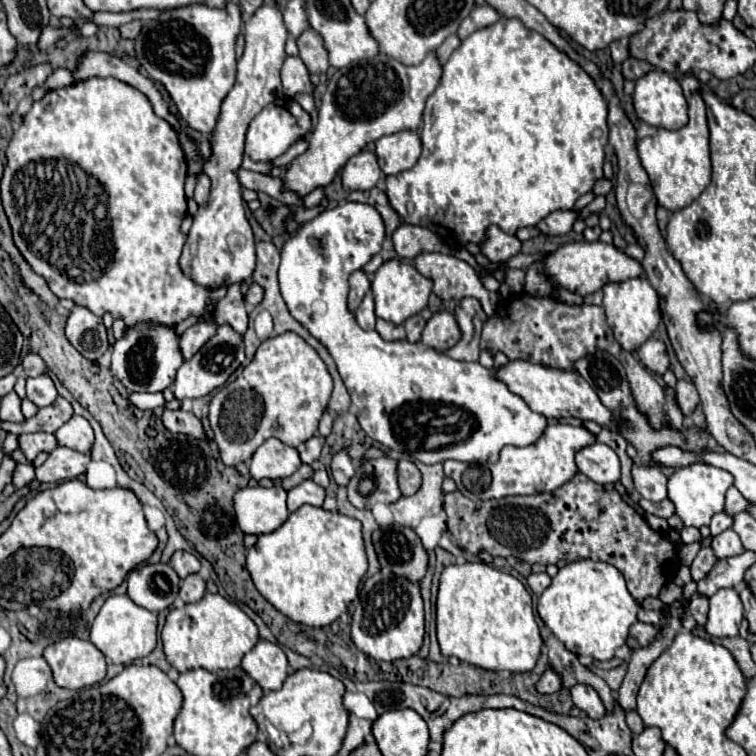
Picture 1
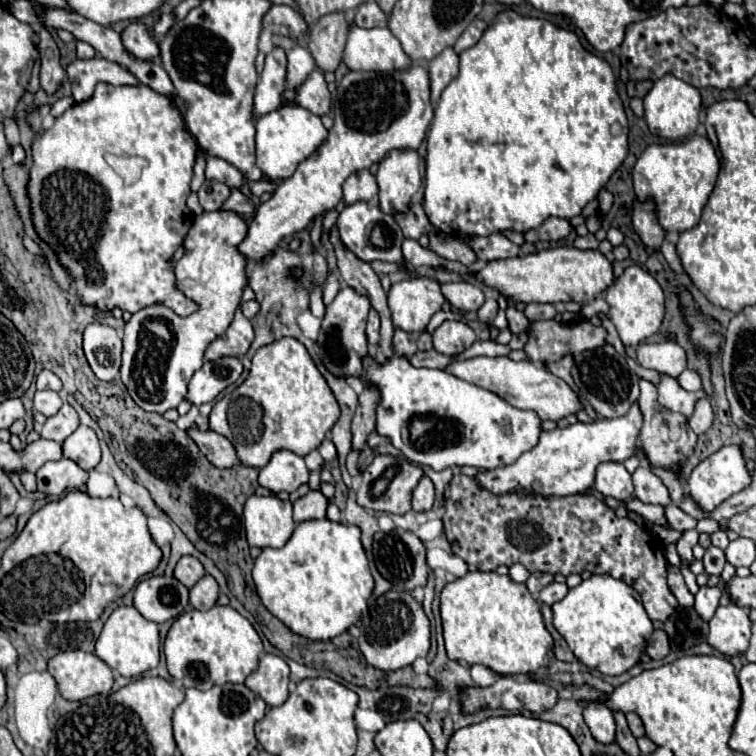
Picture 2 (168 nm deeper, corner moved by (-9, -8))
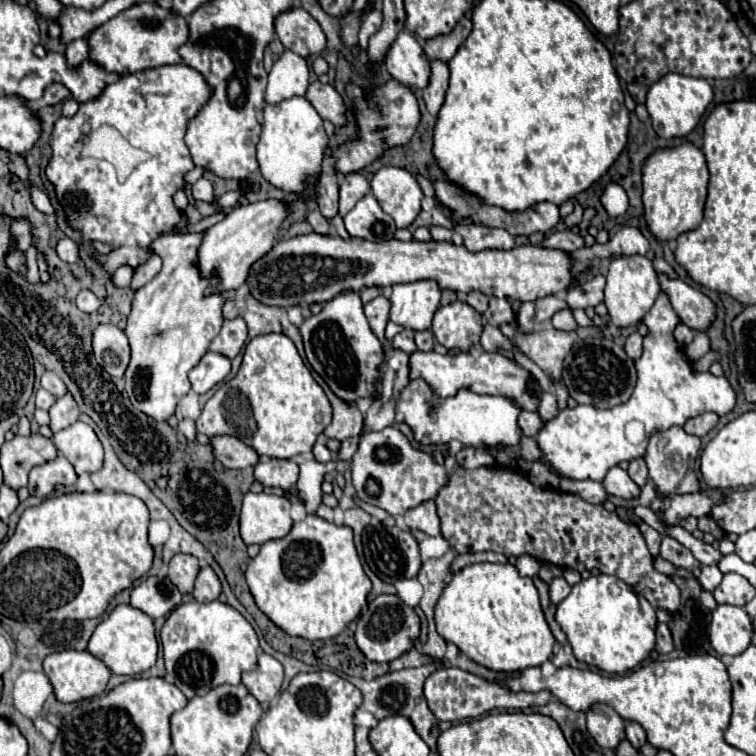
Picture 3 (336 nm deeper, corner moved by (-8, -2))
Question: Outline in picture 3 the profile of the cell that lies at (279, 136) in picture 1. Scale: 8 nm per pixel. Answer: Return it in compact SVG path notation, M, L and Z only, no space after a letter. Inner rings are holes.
M292 97L278 105L264 107L262 135L258 141L258 163L264 179L274 187L296 195L312 191L312 181L318 179L326 145L328 137L322 127L322 117L306 97Z

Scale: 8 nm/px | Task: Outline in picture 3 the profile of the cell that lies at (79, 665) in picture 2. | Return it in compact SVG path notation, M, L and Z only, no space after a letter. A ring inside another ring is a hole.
M66 649L60 653L48 655L44 659L44 673L54 687L56 699L62 703L74 703L74 701L82 701L82 699L100 695L100 693L104 693L108 679L110 679L110 669L100 659L96 659L88 651L74 651L74 649Z

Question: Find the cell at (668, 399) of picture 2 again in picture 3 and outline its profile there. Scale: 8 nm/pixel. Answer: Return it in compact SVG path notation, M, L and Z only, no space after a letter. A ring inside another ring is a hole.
M662 291L654 303L654 307L650 309L650 313L646 313L646 317L642 319L642 323L648 327L648 335L644 337L644 353L642 357L636 361L636 371L638 371L638 383L636 389L632 393L632 397L616 407L610 409L594 409L592 405L576 405L574 409L562 409L560 415L556 419L552 419L546 427L542 427L542 431L538 433L538 445L544 451L544 459L548 459L552 463L552 467L570 479L592 479L602 483L602 479L606 477L608 469L616 467L622 461L632 461L638 457L644 457L646 453L646 445L648 443L640 443L640 445L632 445L626 439L624 427L630 421L640 421L646 427L646 435L654 435L660 431L666 431L674 425L682 427L688 419L698 417L706 411L714 411L716 415L726 415L734 409L736 405L736 391L732 389L732 385L728 383L726 377L716 377L710 371L694 371L692 363L684 357L682 345L674 339L674 329L680 323L680 317L676 315L676 311L670 305L668 295Z

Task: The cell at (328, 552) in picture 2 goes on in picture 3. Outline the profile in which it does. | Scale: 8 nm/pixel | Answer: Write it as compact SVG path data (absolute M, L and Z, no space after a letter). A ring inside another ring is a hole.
M318 515L294 523L286 537L264 543L246 569L246 581L258 609L274 625L308 641L340 635L358 617L372 587L358 559L352 529L328 523Z

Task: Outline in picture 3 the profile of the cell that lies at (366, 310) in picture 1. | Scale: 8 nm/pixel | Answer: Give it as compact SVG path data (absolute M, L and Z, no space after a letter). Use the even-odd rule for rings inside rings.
M382 295L364 305L364 313L368 317L368 323L370 323L372 331L376 333L376 337L380 341L384 341L384 329L386 329L386 323L388 323L388 311L390 311L390 301L386 297L382 297Z

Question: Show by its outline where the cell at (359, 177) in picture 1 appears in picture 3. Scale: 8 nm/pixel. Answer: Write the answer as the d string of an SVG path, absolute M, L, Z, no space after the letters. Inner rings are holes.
M348 173L340 183L340 199L338 199L338 213L344 217L366 193L370 193L370 183L360 173Z

